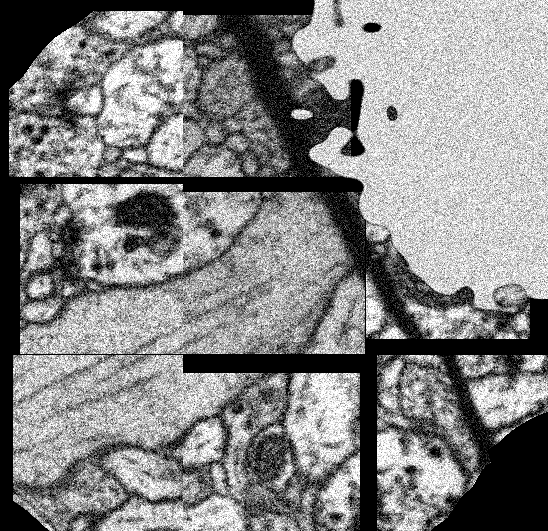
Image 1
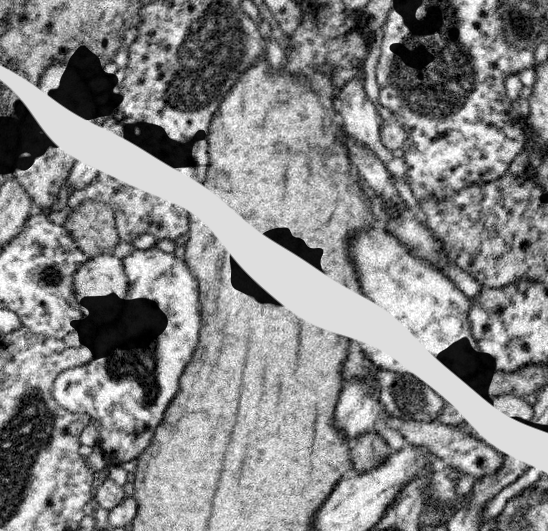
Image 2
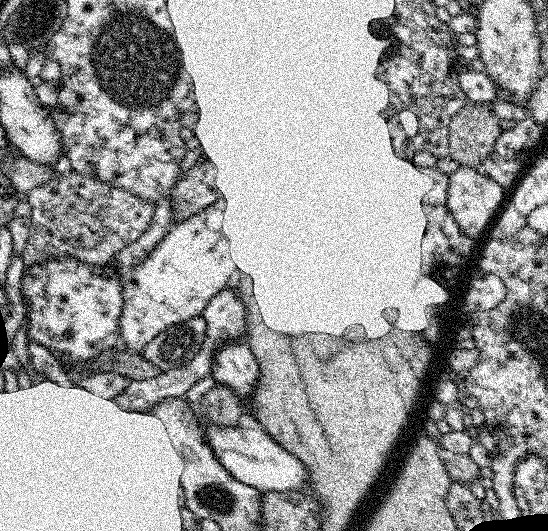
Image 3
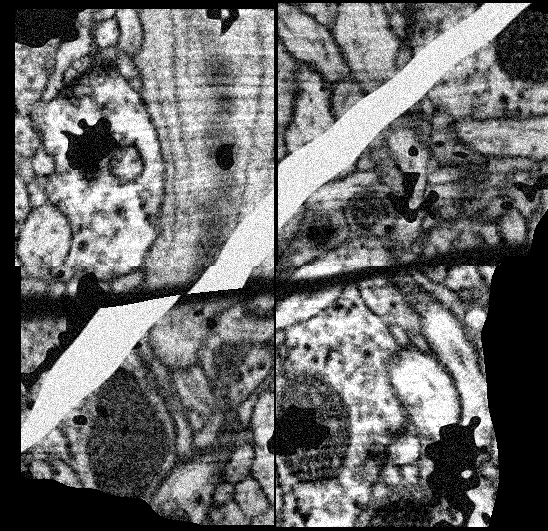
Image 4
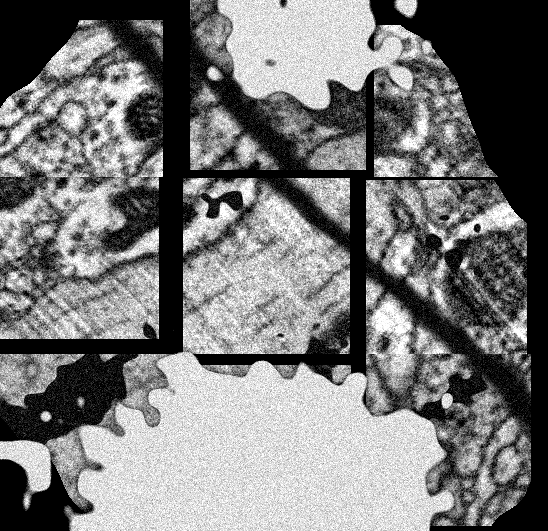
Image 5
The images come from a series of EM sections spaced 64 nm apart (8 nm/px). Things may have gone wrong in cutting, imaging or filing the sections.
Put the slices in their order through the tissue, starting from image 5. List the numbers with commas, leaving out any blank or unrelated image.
5, 2, 3, 1, 4

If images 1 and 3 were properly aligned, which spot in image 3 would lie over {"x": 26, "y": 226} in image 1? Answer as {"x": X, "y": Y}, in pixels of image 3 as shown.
{"x": 495, "y": 353}

